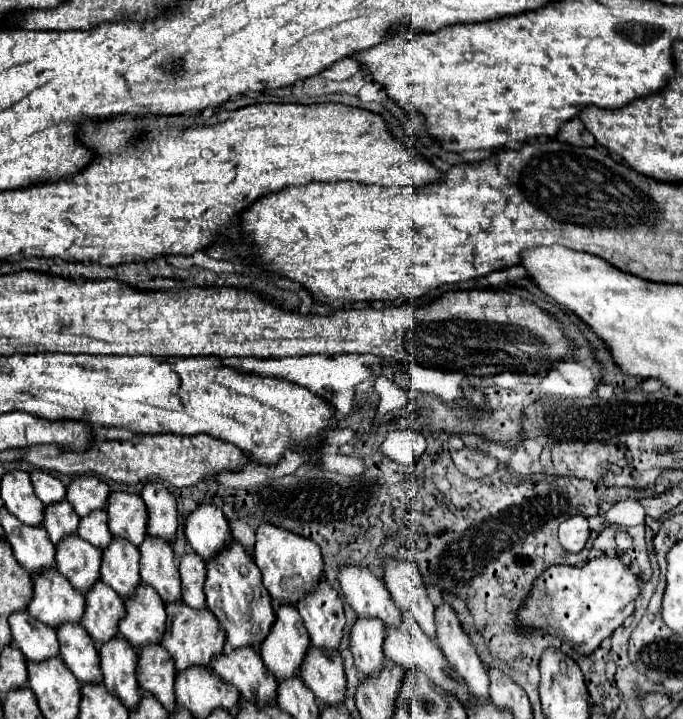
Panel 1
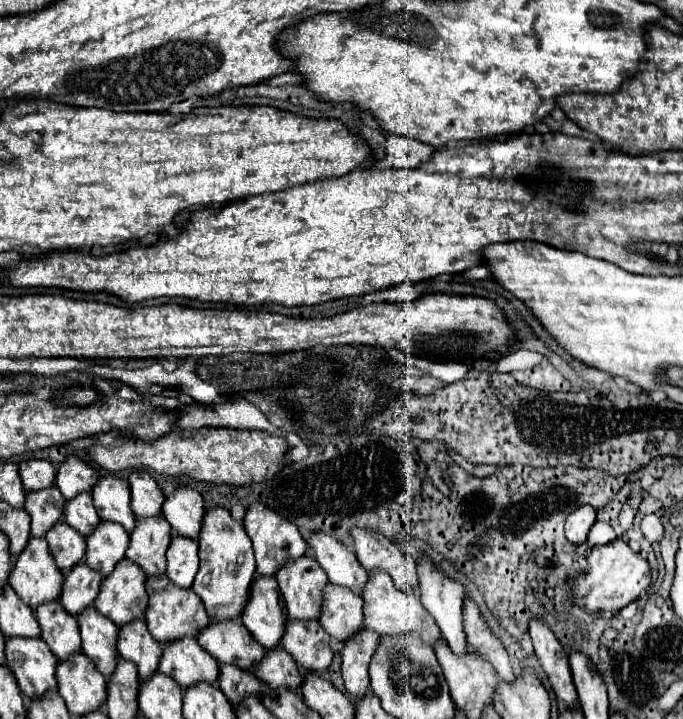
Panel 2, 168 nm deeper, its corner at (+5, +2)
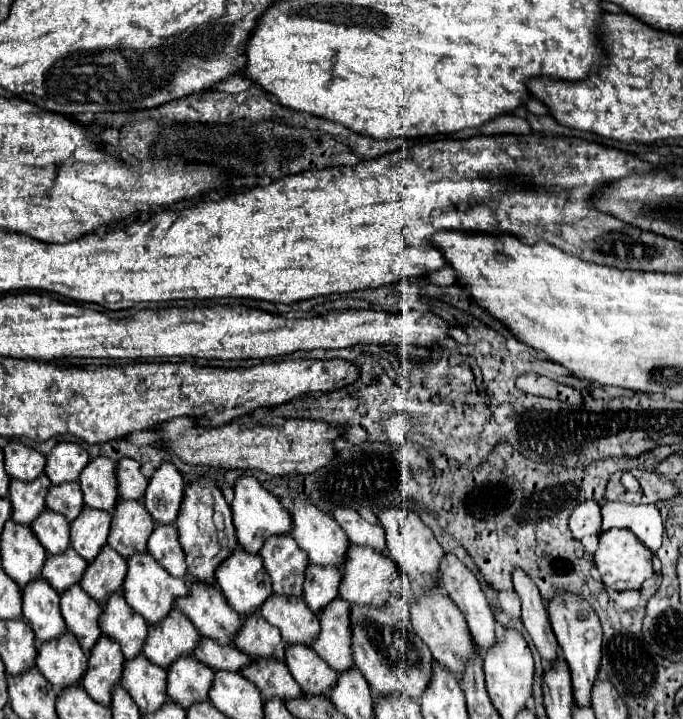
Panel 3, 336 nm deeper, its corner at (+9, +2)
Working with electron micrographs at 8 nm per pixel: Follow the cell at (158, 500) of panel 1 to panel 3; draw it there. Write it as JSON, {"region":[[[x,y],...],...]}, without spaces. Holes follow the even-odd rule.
{"region":[[[131,458],[119,460],[117,480],[119,480],[119,494],[123,500],[143,500],[149,480],[141,474],[141,468],[135,460]]]}

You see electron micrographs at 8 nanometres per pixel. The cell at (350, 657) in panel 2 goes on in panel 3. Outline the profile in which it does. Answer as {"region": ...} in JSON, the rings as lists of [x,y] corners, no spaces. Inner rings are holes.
{"region":[[[337,602],[325,606],[325,612],[319,614],[321,622],[321,638],[317,638],[317,646],[311,646],[337,674],[343,674],[353,668],[353,632],[351,632],[351,606],[347,602]]]}

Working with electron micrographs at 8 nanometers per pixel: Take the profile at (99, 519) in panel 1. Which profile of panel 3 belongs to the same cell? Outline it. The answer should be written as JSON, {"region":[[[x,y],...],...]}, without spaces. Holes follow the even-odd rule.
{"region":[[[79,482],[51,486],[49,498],[47,498],[47,508],[57,514],[63,514],[69,522],[73,522],[81,514],[81,510],[85,508]]]}

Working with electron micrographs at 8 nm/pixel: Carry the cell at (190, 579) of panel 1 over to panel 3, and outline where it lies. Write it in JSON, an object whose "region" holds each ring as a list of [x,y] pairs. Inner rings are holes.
{"region":[[[157,526],[157,530],[153,530],[151,538],[149,538],[149,552],[153,554],[153,558],[175,578],[185,578],[185,552],[181,550],[181,542],[179,542],[179,534],[175,526]]]}

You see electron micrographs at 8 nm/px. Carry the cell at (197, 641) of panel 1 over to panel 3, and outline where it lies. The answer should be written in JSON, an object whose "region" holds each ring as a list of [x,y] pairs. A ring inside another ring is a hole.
{"region":[[[133,554],[133,558],[127,560],[129,570],[127,570],[127,578],[123,584],[123,596],[127,600],[127,604],[137,610],[137,614],[141,614],[145,618],[147,624],[159,624],[161,620],[165,620],[169,616],[169,612],[175,606],[177,598],[183,598],[189,594],[189,586],[185,584],[185,580],[181,578],[173,578],[169,576],[151,554]]]}

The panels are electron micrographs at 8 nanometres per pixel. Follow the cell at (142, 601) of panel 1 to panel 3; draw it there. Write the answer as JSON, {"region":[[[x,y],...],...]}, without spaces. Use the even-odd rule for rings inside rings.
{"region":[[[105,546],[101,554],[87,566],[81,588],[97,600],[101,606],[107,604],[111,594],[123,592],[123,582],[127,574],[127,560],[121,558],[113,548]]]}

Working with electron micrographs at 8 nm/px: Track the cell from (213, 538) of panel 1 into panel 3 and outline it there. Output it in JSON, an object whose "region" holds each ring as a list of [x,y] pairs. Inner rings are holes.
{"region":[[[165,462],[155,470],[143,502],[157,524],[173,524],[177,520],[185,496],[185,486],[187,484],[183,476],[171,462]]]}

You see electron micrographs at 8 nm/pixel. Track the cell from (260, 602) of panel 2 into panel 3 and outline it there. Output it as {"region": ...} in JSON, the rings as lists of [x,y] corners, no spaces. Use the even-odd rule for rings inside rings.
{"region":[[[237,548],[237,554],[217,570],[217,582],[223,590],[229,606],[241,616],[253,616],[263,602],[273,594],[271,576],[263,566],[263,560]]]}

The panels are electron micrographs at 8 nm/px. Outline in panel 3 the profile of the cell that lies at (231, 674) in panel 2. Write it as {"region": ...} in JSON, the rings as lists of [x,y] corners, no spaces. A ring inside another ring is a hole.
{"region":[[[201,638],[201,646],[197,646],[195,656],[215,672],[239,672],[243,666],[253,664],[253,660],[247,654],[241,654],[241,650],[237,650],[235,646],[217,646],[217,642],[209,642],[209,638]]]}

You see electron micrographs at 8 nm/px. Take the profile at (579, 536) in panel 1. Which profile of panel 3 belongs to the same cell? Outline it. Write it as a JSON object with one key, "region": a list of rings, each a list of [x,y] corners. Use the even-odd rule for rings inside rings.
{"region":[[[591,500],[579,504],[569,518],[569,530],[575,540],[581,540],[583,536],[589,536],[589,534],[599,534],[601,532],[599,504],[591,502]]]}

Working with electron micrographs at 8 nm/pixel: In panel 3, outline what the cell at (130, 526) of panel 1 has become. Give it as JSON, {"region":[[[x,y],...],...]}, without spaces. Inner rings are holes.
{"region":[[[93,458],[89,466],[81,472],[81,490],[85,504],[89,508],[113,512],[119,500],[117,490],[117,474],[115,474],[115,462],[109,458]]]}

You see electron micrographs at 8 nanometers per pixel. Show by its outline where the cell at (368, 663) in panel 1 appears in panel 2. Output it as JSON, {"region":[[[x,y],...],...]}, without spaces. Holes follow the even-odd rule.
{"region":[[[325,586],[325,610],[321,610],[319,624],[323,630],[339,640],[345,642],[357,630],[363,628],[363,600],[359,594],[345,590],[345,586]]]}

